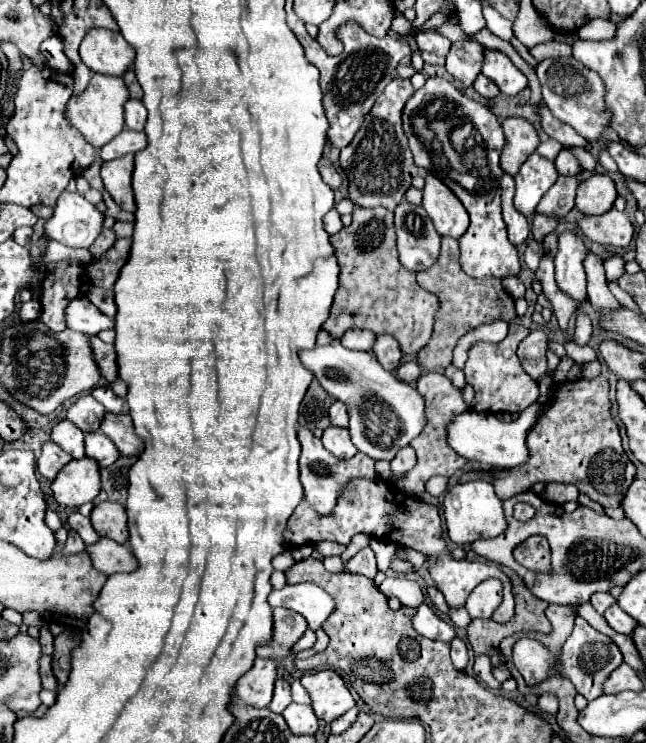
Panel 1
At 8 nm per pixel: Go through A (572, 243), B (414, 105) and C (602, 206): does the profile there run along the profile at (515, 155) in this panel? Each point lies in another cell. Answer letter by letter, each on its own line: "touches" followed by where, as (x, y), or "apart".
A: apart
B: touches (502, 147)
C: apart

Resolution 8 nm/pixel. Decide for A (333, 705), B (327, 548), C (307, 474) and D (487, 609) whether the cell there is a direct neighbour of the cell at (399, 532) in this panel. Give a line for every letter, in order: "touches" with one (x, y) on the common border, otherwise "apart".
A: apart
B: touches (331, 541)
C: touches (318, 510)
D: touches (484, 581)

